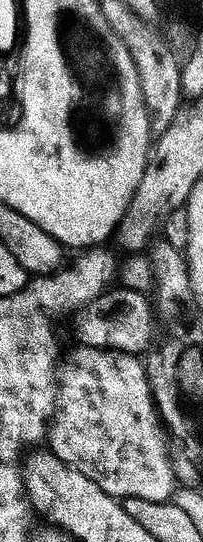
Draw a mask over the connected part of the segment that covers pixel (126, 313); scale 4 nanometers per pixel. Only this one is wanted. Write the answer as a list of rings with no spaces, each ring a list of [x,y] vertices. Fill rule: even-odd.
[[[124,288],[105,292],[93,303],[80,309],[74,315],[74,320],[73,332],[82,347],[109,349],[111,352],[138,356],[151,348],[149,346],[155,336],[155,326],[157,330],[157,312],[152,301],[142,292]]]

